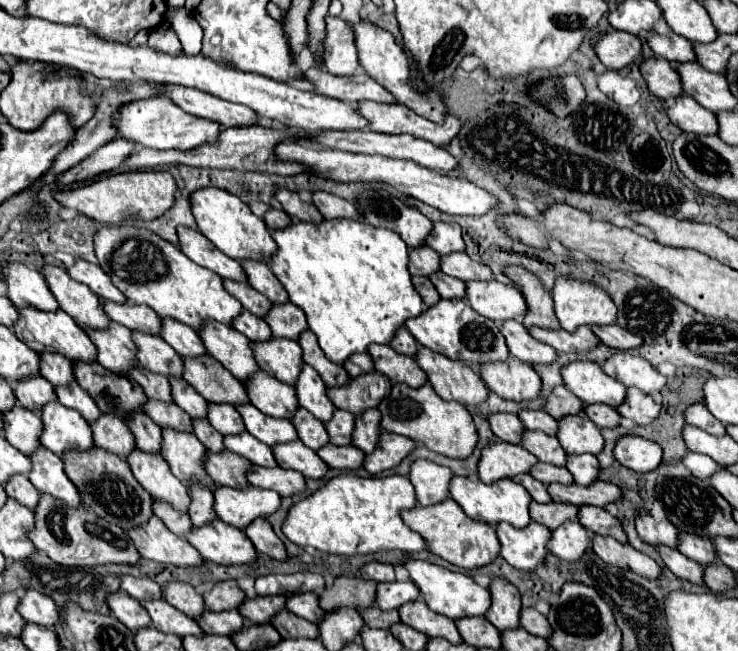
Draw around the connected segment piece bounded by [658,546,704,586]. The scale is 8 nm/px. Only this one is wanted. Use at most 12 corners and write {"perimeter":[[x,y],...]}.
{"perimeter":[[658,546],[664,564],[682,580],[704,586],[704,566]]}

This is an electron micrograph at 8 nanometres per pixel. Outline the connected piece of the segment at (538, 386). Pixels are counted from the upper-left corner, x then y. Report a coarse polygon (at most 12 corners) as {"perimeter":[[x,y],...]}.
{"perimeter":[[516,358],[482,364],[482,380],[504,400],[538,400],[542,380]]}

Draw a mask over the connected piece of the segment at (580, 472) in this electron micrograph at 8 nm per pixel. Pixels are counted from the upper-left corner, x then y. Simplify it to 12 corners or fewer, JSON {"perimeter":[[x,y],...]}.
{"perimeter":[[592,454],[568,456],[566,468],[582,486],[596,482],[600,462]]}

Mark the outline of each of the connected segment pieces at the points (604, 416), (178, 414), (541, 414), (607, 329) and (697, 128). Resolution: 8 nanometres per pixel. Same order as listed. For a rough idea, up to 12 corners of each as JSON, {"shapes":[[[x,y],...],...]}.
{"shapes":[[[584,404],[584,412],[598,428],[618,428],[616,408]],[[148,400],[148,414],[160,428],[192,434],[192,418],[176,404]],[[520,410],[526,430],[556,436],[558,420],[544,410]],[[618,324],[592,326],[606,346],[632,352],[644,340]],[[686,94],[670,102],[668,116],[684,132],[712,136],[716,116]]]}

